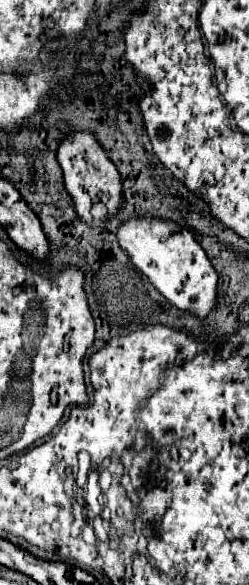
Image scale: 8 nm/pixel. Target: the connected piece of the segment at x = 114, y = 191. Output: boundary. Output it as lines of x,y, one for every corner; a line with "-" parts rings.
72,132
72,138
66,138
58,148
58,162
64,172
66,190
72,196
76,214
82,224
94,226
92,218
92,206
96,202
102,202
108,208
110,216
118,216
124,206
124,192
122,192
122,178
116,170
116,166
110,162
106,152
96,142
94,134
90,132

